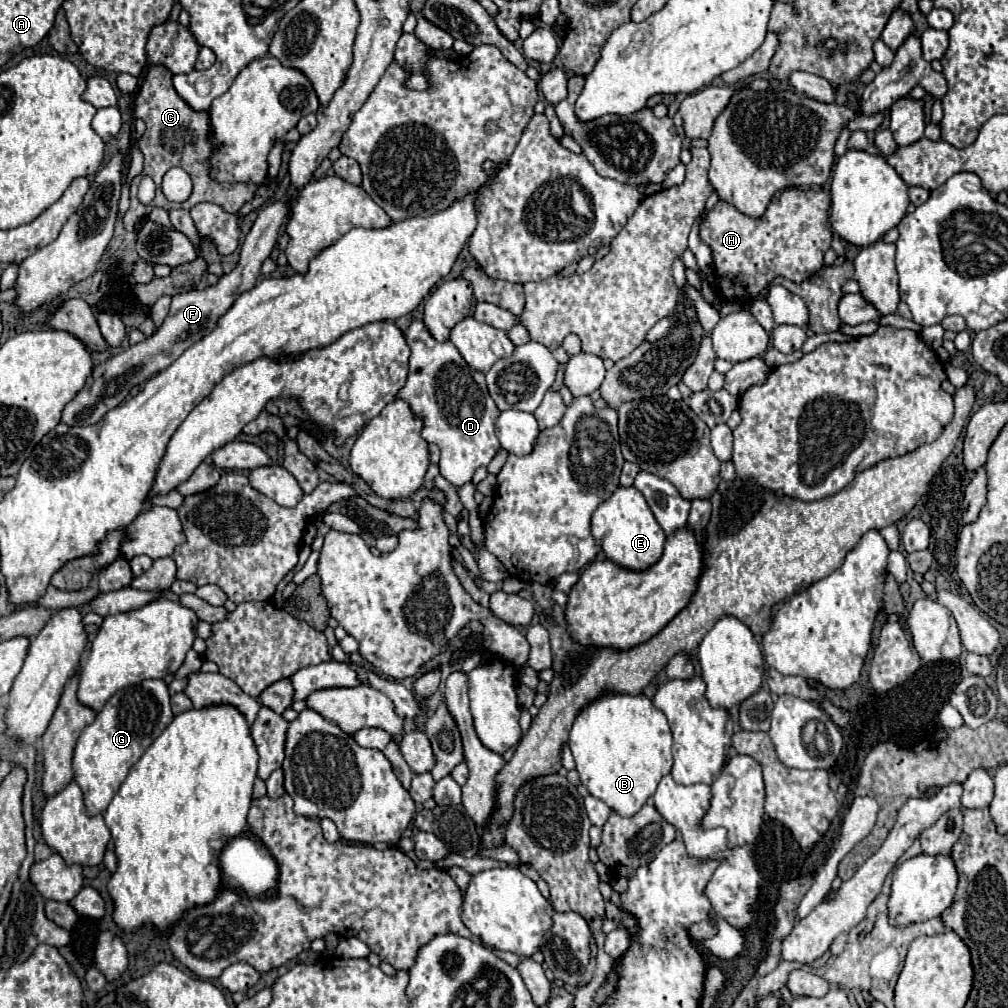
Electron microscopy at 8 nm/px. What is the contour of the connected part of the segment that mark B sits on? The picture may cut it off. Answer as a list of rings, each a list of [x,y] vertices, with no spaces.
[[[605,692],[579,710],[569,732],[569,748],[583,786],[621,816],[633,816],[641,810],[659,780],[671,772],[671,744],[665,714],[645,694]]]

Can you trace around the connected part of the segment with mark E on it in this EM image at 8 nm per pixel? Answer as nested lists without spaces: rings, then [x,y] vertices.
[[[619,486],[593,514],[593,538],[603,548],[605,556],[629,570],[645,570],[663,554],[665,532],[657,524],[645,496],[635,486]]]

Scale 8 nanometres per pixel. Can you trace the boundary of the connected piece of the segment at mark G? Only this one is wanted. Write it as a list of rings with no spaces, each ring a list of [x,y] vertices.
[[[143,680],[141,684],[127,686],[115,692],[107,700],[93,724],[89,724],[81,732],[73,754],[75,782],[83,790],[89,816],[107,810],[129,768],[155,742],[155,738],[165,730],[165,726],[169,726],[171,720],[173,712],[169,706],[169,690],[163,680]]]

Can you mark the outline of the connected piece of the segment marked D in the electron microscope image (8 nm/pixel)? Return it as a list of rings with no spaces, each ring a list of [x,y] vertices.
[[[423,320],[411,322],[405,340],[411,348],[409,376],[397,396],[407,400],[413,412],[423,418],[423,438],[441,448],[441,476],[455,488],[461,488],[471,480],[477,468],[487,466],[499,452],[501,446],[495,434],[495,422],[501,412],[487,392],[483,372],[469,368],[449,340],[437,342]]]

